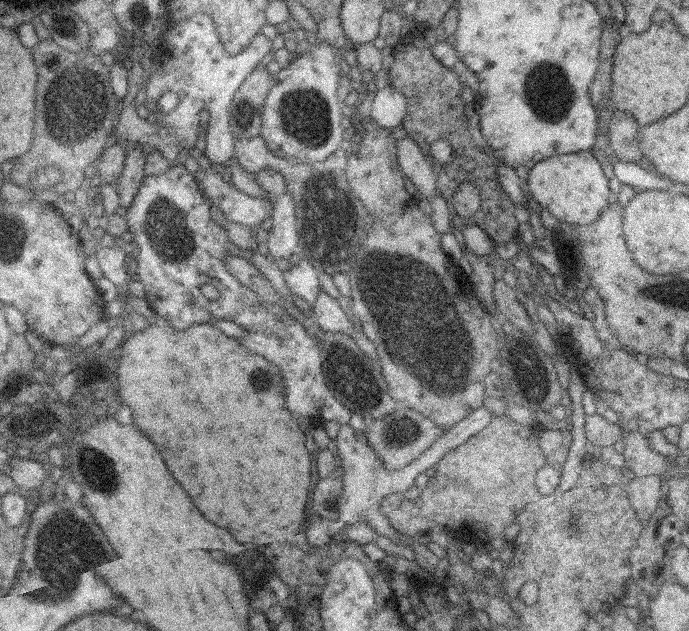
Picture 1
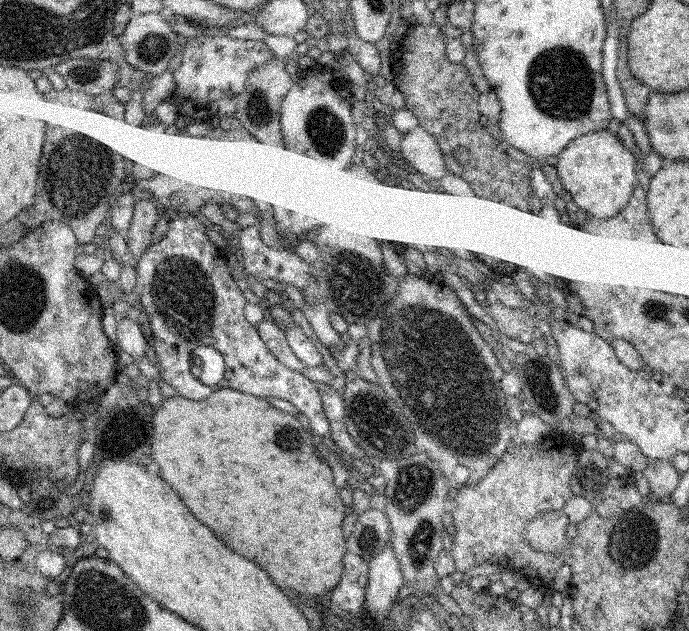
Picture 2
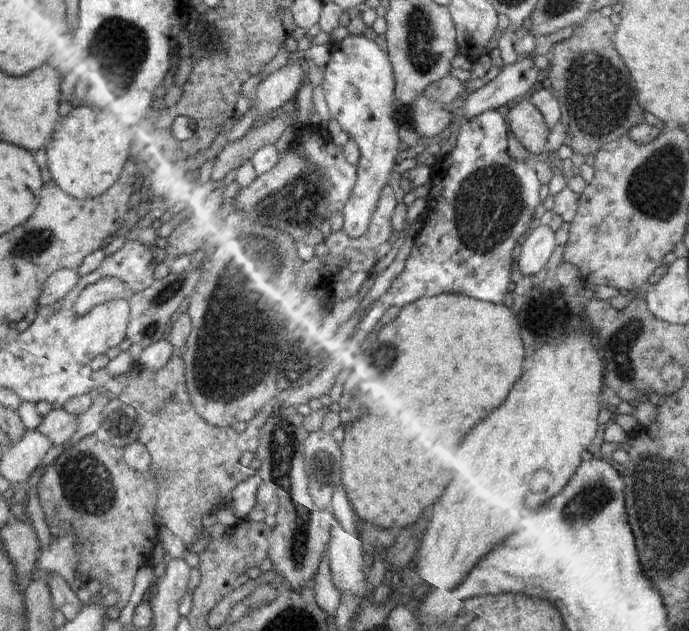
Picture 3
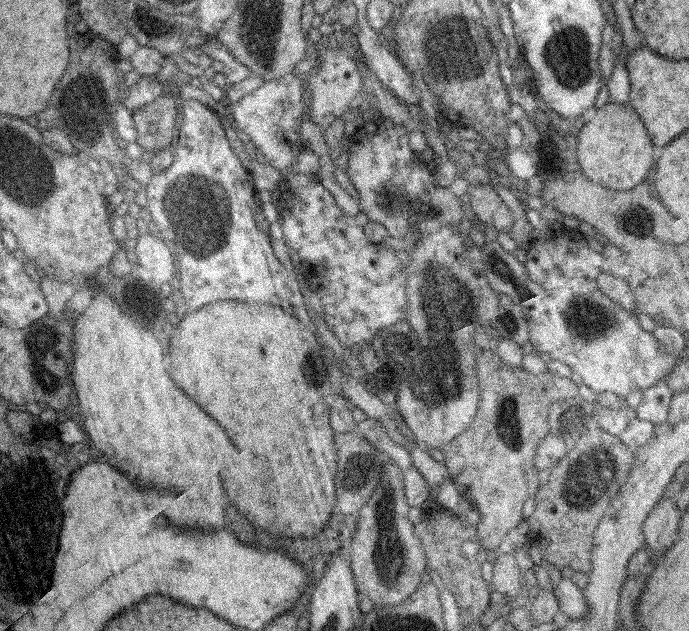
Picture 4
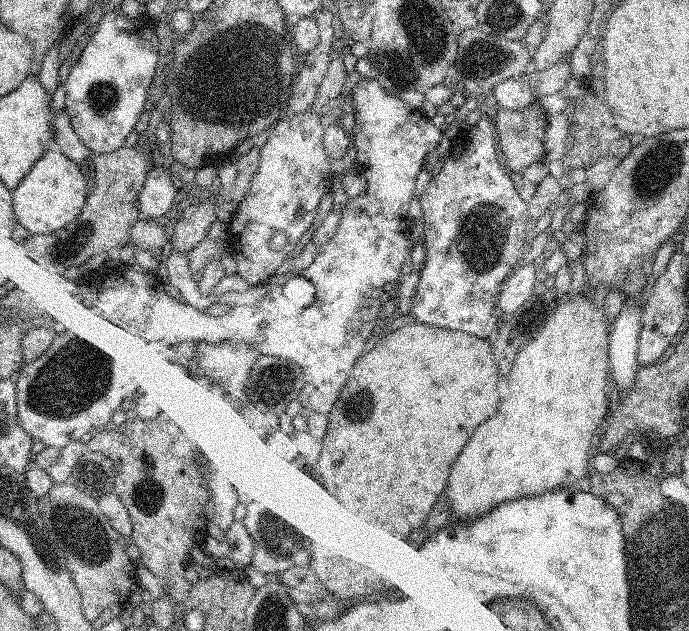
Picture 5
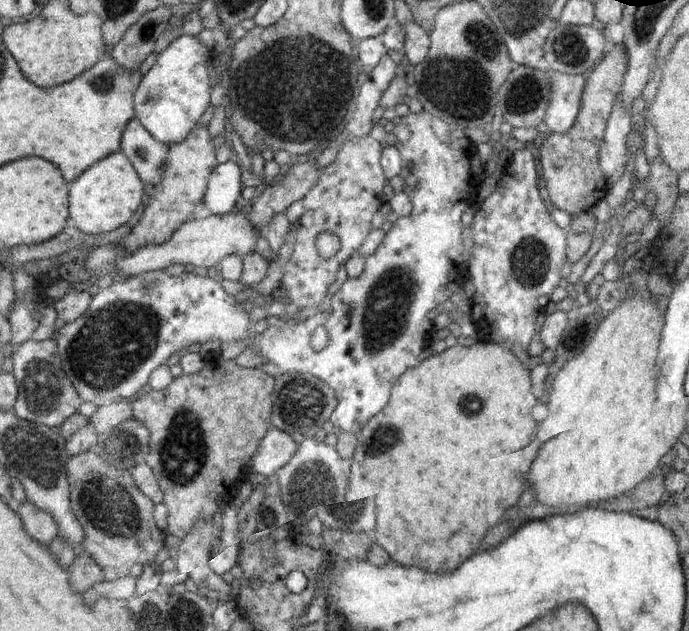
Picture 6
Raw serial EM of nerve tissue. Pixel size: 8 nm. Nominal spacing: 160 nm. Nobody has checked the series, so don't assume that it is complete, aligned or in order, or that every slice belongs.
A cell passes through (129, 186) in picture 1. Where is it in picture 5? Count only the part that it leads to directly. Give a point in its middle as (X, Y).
(521, 133)

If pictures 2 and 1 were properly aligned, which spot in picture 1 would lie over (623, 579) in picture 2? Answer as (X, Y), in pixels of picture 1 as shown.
(554, 557)

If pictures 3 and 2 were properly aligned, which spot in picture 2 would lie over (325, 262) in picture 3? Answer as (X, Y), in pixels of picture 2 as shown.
(348, 352)

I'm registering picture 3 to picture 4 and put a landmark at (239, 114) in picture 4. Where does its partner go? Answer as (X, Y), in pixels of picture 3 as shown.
(447, 112)

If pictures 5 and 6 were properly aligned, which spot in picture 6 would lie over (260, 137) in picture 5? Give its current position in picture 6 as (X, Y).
(314, 150)

